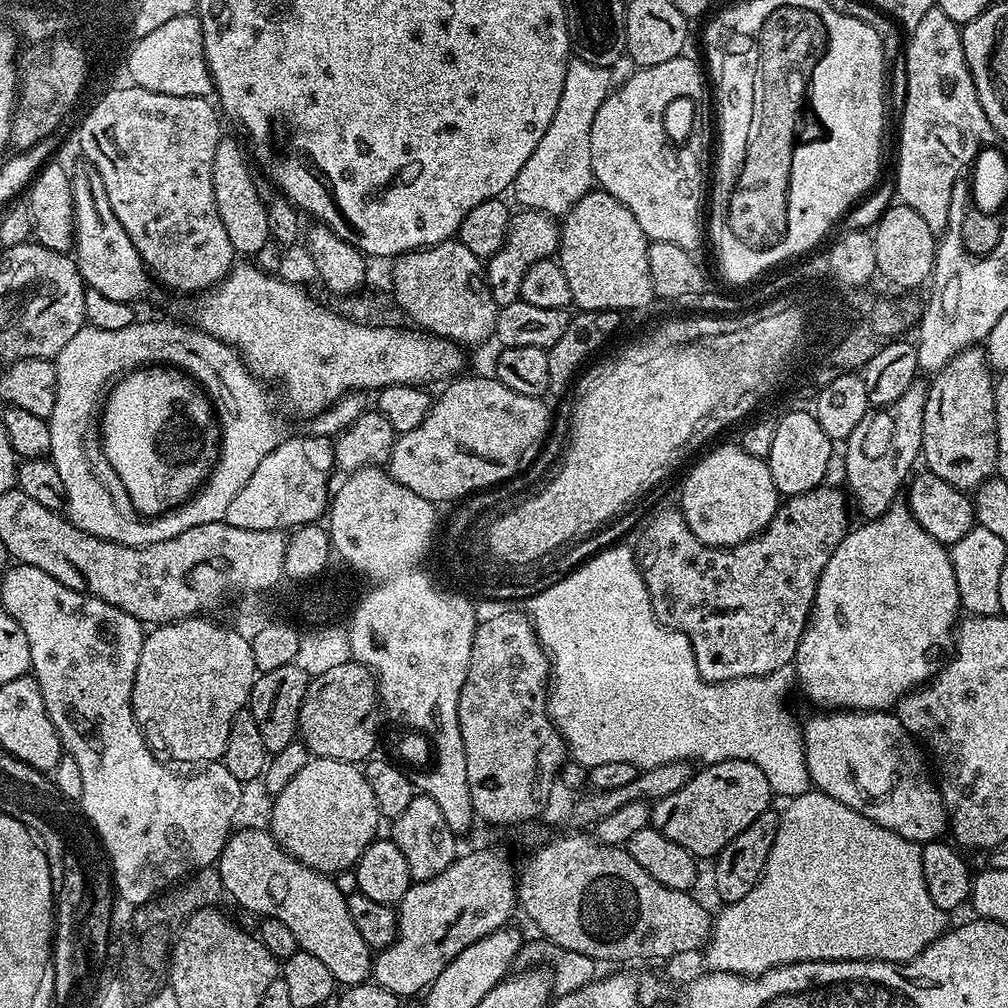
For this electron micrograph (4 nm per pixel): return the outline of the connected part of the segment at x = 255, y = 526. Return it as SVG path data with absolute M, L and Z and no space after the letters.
M307 434L308 436L292 436L281 439L262 462L250 474L250 482L234 494L230 507L226 509L224 523L230 526L238 526L238 530L295 530L302 524L310 524L319 521L325 515L330 503L330 488L328 490L328 479L336 468L336 450L333 441L327 436L319 434Z

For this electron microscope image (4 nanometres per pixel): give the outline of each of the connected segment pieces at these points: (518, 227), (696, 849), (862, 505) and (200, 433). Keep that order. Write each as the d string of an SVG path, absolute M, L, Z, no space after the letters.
M520 210L508 221L508 233L503 248L487 257L486 275L490 294L497 306L514 302L520 295L520 283L523 276L539 260L557 255L560 246L560 224L543 210Z
M723 760L701 767L682 790L674 790L674 794L655 801L650 808L650 824L666 834L670 842L678 842L691 856L714 858L758 814L769 811L771 800L774 800L772 787L758 766L745 760Z
M923 383L911 384L898 402L887 408L869 410L849 434L848 449L844 452L844 480L848 483L851 503L855 511L857 508L861 512L861 517L881 516L897 500L906 481L913 475L916 460L918 464L922 456L922 422L927 397L928 389Z
M133 370L117 380L114 387L109 391L106 403L102 408L102 415L98 420L98 432L100 428L100 436L104 439L102 455L108 459L108 465L115 468L118 478L122 478L122 482L126 486L126 494L130 494L132 504L137 508L141 516L151 518L164 515L166 510L171 510L177 504L189 499L190 494L195 493L198 486L203 485L205 479L212 475L214 462L220 459L222 429L219 419L213 416L212 420L213 405L211 403L209 403L210 405L204 404L204 395L206 395L205 389L198 386L197 381L191 378L182 378L181 373L176 370Z

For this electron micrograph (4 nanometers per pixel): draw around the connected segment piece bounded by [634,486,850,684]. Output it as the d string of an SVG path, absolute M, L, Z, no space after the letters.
M821 486L809 492L803 492L800 496L787 497L780 507L777 508L774 519L768 523L767 528L759 536L741 544L735 544L733 548L710 548L698 538L694 538L684 513L679 510L658 513L649 522L648 529L641 534L640 545L635 545L634 551L636 563L640 565L640 573L646 582L646 590L650 594L652 613L656 616L657 622L663 627L672 628L675 632L686 634L686 638L694 650L694 662L698 662L698 674L708 684L730 682L731 680L750 678L751 676L769 676L774 670L778 670L782 666L795 661L798 642L802 638L804 627L808 625L808 615L812 612L812 603L814 602L816 587L818 586L818 578L822 574L830 554L838 546L838 542L842 542L844 535L850 531L850 523L848 524L848 508L850 512L850 504L846 499L845 493L843 491L840 493L836 488L828 487Z

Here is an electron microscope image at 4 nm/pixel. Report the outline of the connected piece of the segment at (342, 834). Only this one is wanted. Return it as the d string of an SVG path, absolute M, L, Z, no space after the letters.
M310 758L282 791L275 793L271 801L270 831L274 839L296 860L301 860L315 872L335 874L351 869L360 861L360 855L377 839L376 827L382 823L378 806L374 802L374 790L366 782L363 771L355 764L347 764L334 758Z

